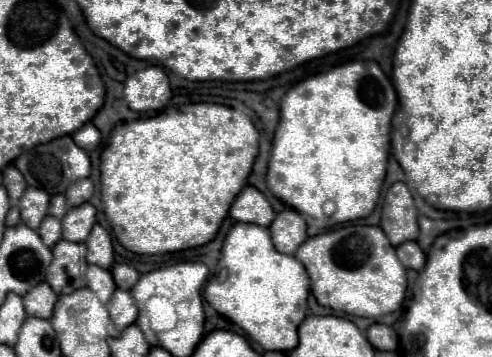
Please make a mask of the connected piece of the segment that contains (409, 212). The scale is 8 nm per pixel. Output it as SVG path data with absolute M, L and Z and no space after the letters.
M396 181L388 189L382 205L382 229L394 247L408 239L418 239L416 217L418 211L410 187L402 181Z

